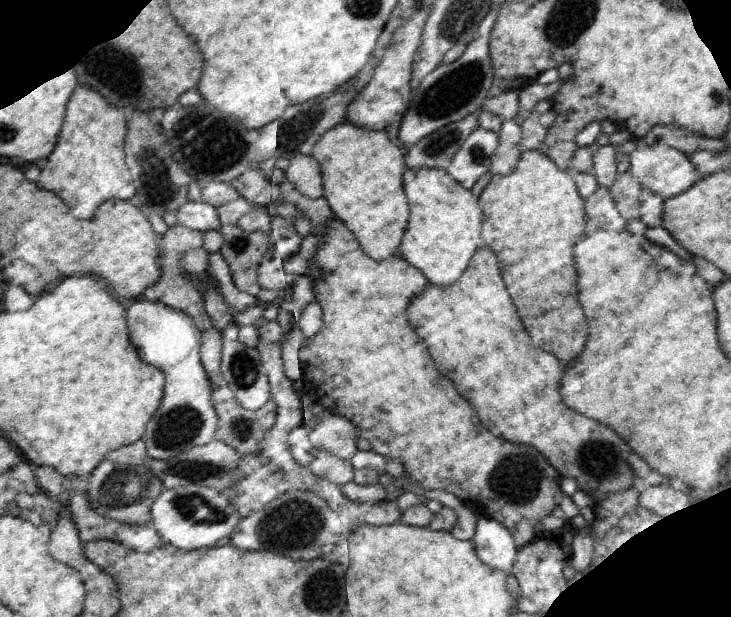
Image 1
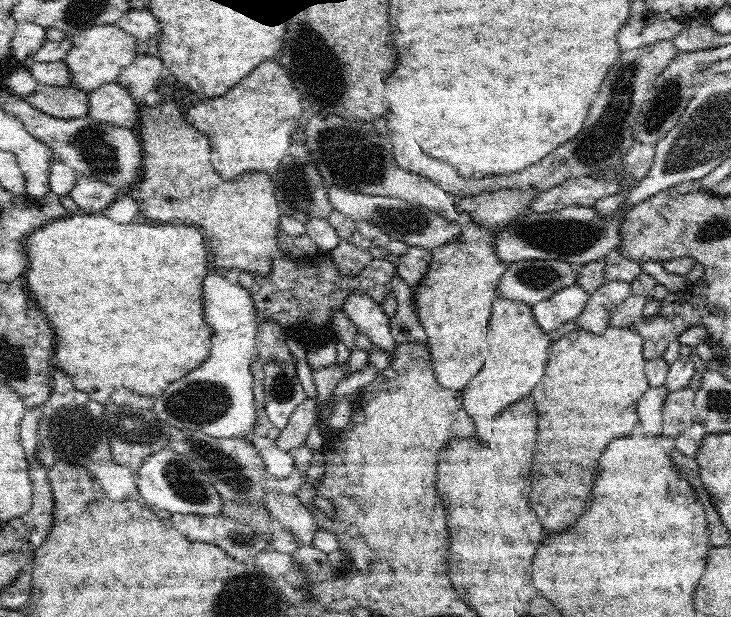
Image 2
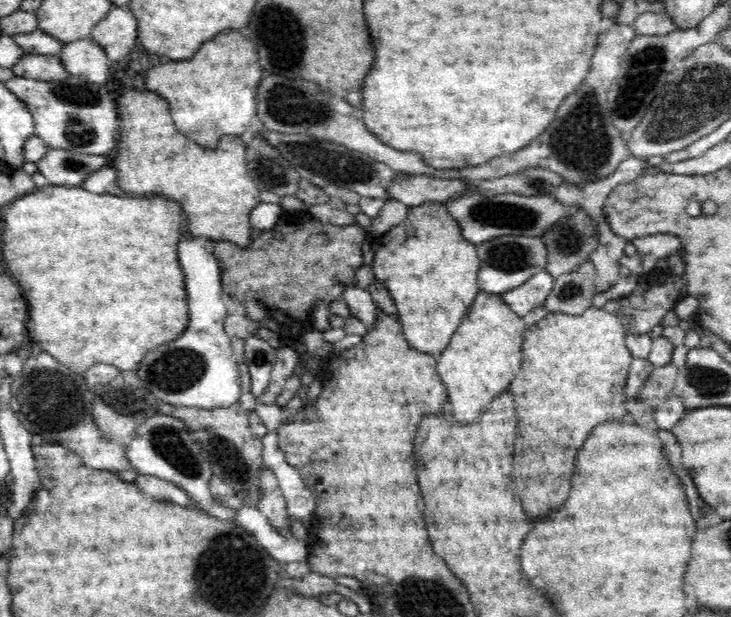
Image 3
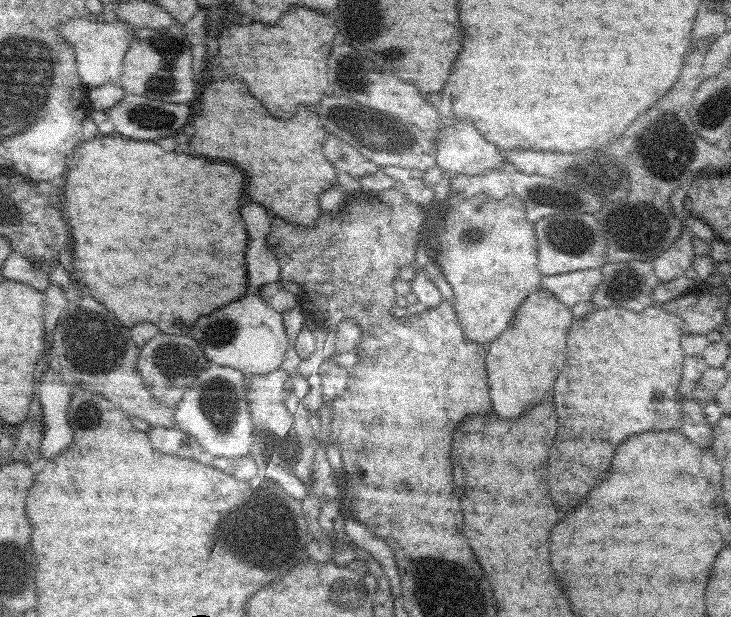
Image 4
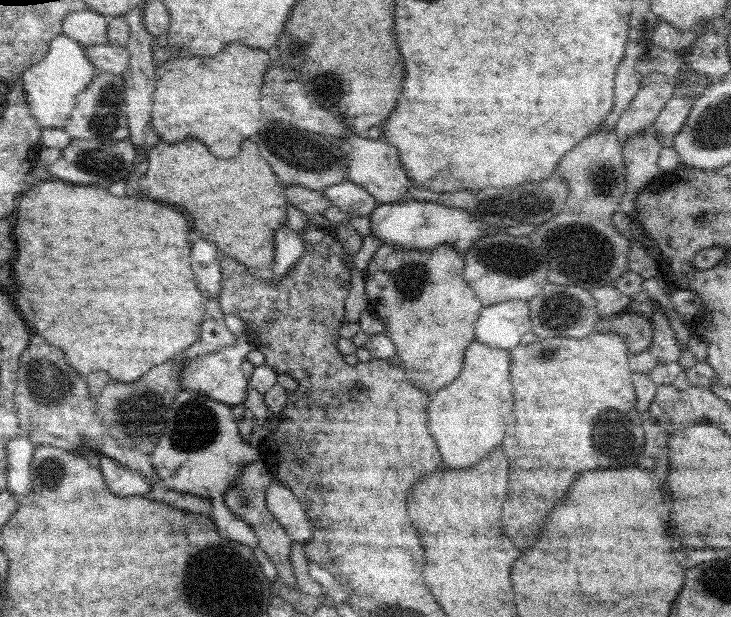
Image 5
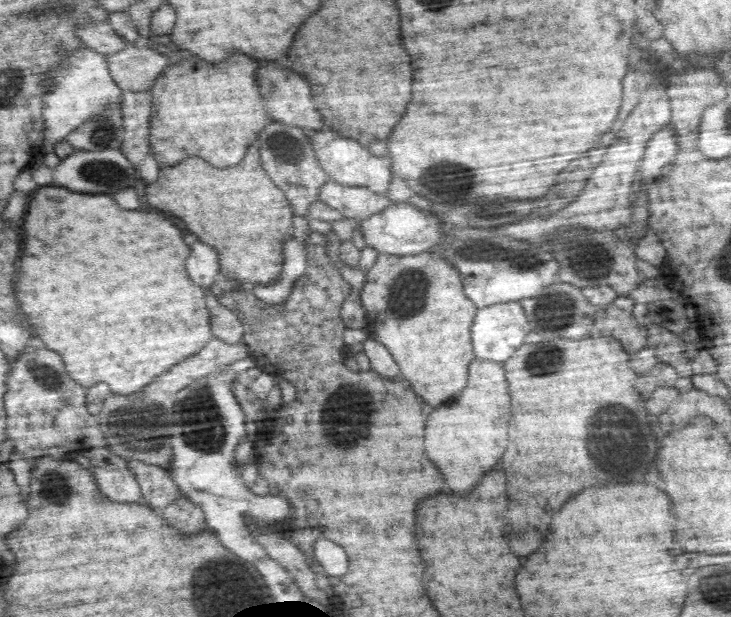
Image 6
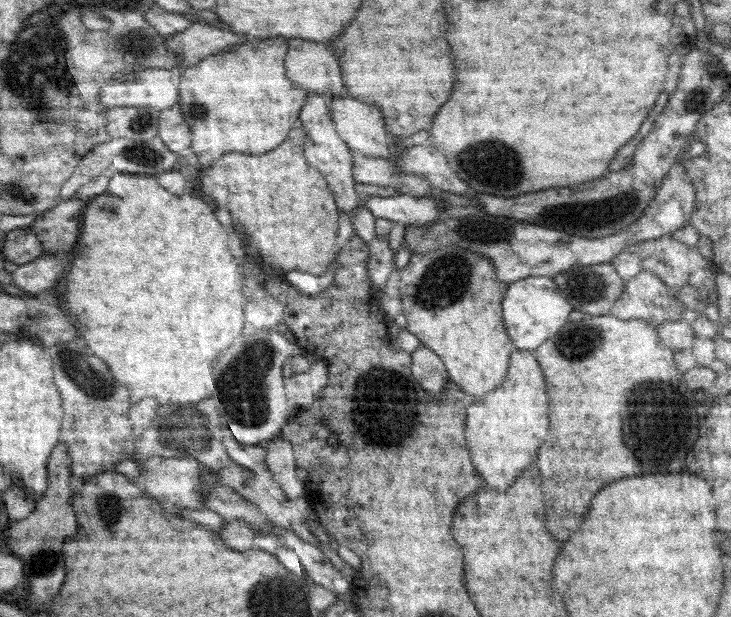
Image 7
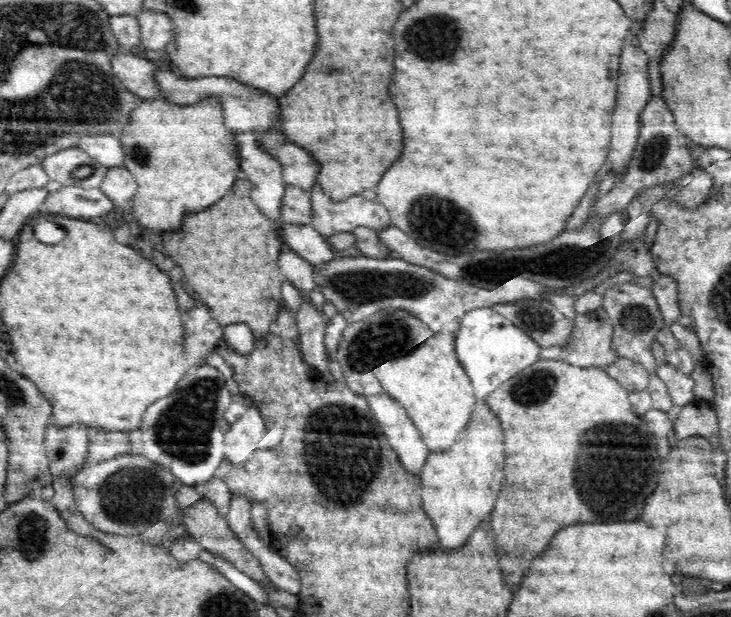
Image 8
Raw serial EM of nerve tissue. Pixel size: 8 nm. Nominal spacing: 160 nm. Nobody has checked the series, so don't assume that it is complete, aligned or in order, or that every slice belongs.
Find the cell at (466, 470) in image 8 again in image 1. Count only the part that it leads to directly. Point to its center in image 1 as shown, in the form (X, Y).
(447, 219)

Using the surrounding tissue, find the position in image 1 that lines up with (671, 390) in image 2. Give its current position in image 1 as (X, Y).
(609, 186)

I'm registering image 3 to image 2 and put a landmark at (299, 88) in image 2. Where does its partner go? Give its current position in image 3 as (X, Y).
(263, 44)

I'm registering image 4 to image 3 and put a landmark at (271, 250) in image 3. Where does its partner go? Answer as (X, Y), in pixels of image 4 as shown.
(328, 218)

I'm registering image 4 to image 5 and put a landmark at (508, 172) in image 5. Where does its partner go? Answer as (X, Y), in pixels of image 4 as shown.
(574, 144)

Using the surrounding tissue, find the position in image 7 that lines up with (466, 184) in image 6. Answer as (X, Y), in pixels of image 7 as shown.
(504, 160)

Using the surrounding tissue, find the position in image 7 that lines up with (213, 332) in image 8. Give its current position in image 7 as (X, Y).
(274, 289)

